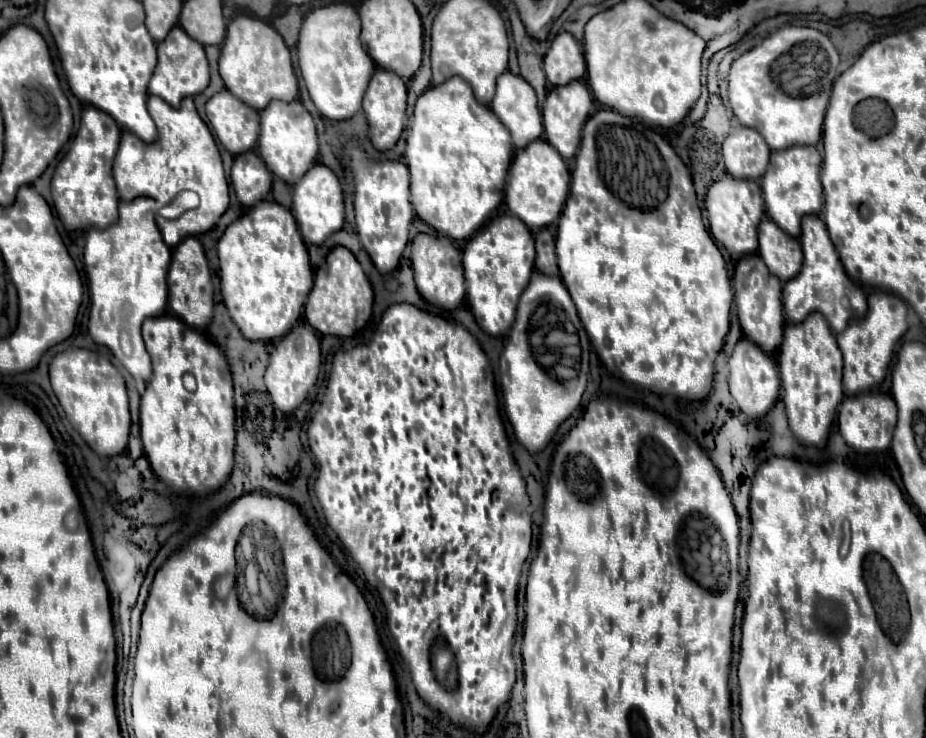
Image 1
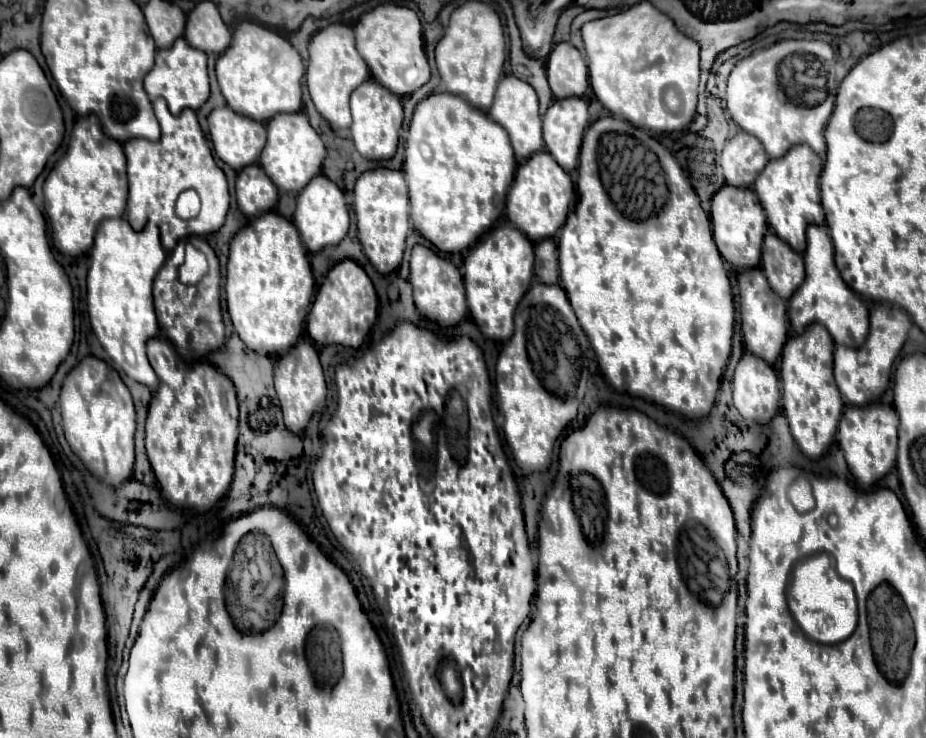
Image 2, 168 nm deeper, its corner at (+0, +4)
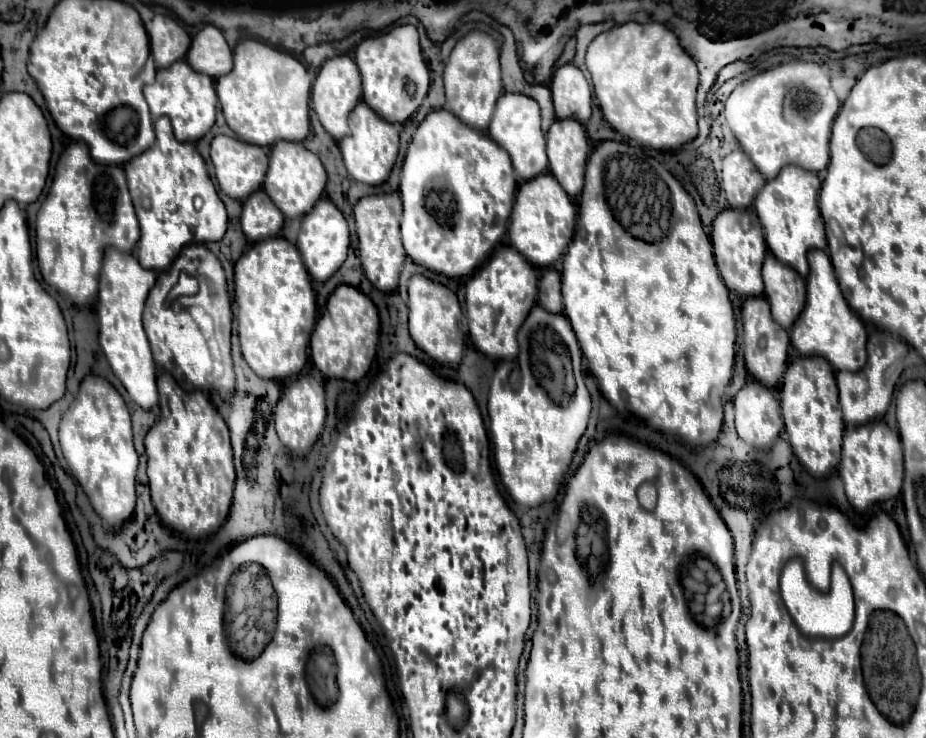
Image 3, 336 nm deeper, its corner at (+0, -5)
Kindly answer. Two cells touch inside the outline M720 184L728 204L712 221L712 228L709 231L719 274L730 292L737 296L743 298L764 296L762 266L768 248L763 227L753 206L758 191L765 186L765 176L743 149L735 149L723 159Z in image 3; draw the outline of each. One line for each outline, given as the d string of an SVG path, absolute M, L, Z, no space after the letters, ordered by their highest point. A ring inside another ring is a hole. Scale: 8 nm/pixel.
M735 149L723 159L720 184L727 206L748 209L754 206L758 191L765 186L765 176L743 149Z
M727 206L712 221L709 238L719 274L730 292L743 298L764 296L762 266L768 248L755 208L736 209Z

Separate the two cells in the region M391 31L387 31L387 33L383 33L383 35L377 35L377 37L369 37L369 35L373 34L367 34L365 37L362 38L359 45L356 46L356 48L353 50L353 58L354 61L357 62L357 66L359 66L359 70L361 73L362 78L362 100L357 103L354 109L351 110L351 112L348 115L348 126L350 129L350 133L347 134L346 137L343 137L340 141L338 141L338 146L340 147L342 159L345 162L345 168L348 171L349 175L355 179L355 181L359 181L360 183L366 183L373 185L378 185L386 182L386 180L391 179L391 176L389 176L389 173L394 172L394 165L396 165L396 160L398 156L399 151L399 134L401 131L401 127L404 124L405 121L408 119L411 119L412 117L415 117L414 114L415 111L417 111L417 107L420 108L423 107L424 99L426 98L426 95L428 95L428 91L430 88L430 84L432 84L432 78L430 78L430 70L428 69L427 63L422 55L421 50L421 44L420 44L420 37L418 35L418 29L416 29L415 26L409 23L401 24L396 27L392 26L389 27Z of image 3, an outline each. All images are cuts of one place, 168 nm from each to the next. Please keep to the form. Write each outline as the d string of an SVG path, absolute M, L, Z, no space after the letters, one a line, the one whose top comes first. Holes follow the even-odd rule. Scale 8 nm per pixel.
M409 23L396 27L391 25L389 29L391 31L377 37L369 37L373 34L367 34L352 55L361 73L362 100L389 123L403 125L417 115L414 113L419 105L423 107L432 78L422 55L418 29Z
M360 100L348 115L348 126L350 133L338 141L338 146L349 175L355 181L371 184L371 186L382 184L391 179L389 173L395 171L393 166L396 165L397 153L400 147L399 134L402 125L389 123L389 121L380 117L378 113L375 113L365 103L365 100Z

